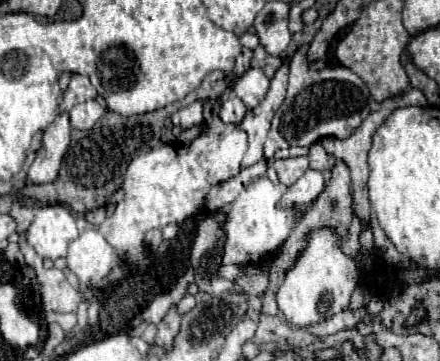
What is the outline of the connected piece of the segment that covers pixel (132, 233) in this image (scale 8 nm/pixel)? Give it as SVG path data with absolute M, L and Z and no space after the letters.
M211 99L203 101L203 111L203 131L189 145L161 145L134 155L123 175L125 199L115 207L113 215L99 225L99 233L103 233L119 257L133 265L149 265L143 245L143 237L149 229L163 229L171 223L183 225L185 219L203 209L205 197L215 185L229 181L241 171L241 159L249 147L247 133L233 123L223 123L219 105L213 105Z

